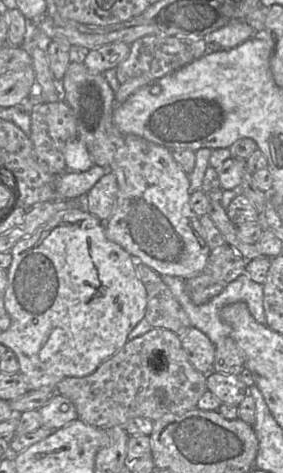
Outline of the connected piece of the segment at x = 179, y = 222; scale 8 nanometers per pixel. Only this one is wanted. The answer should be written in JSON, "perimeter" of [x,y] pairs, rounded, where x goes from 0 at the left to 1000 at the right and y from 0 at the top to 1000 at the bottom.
{"perimeter":[[[442,285],[438,304],[413,317],[385,362],[410,372],[417,414],[396,457],[371,469],[378,503],[565,584],[615,584],[657,596],[703,581],[728,564],[746,529],[717,501],[703,459],[671,433],[668,370],[618,340],[608,317],[481,285]]]}

